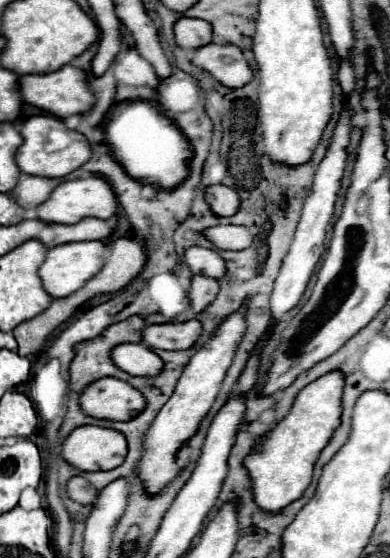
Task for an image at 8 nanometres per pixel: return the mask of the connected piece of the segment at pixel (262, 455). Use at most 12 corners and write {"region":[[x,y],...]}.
{"region":[[338,370],[308,384],[246,456],[254,500],[282,510],[308,488],[340,426]]}

